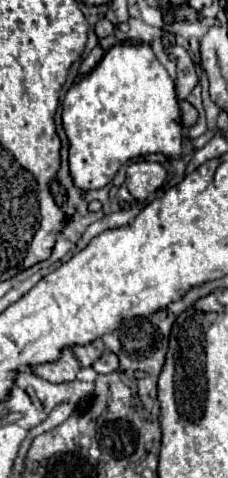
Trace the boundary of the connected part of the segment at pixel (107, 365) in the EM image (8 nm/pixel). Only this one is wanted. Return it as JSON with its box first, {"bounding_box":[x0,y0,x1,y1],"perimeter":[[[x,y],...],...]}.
{"bounding_box":[93,351,119,375],"perimeter":[[[105,351],[105,353],[101,355],[101,359],[93,363],[93,369],[95,369],[97,373],[103,373],[103,375],[113,373],[117,367],[119,367],[119,359],[117,359],[117,355],[111,353],[111,351]]]}

